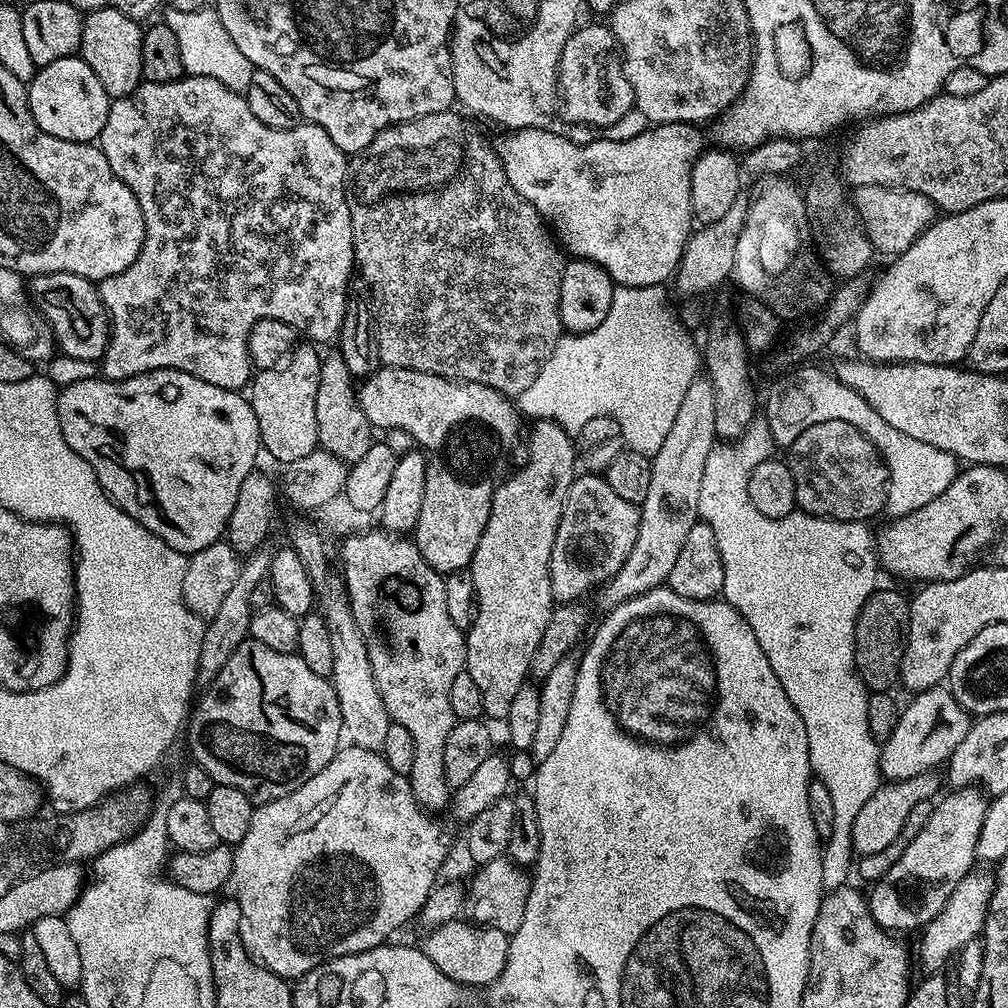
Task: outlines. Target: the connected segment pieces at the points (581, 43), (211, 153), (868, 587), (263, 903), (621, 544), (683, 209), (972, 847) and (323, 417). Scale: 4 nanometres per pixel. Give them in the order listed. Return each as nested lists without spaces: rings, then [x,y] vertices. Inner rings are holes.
[[[588,24],[577,27],[560,55],[560,64],[556,67],[556,94],[558,97],[558,116],[565,120],[565,125],[587,124],[593,130],[603,130],[622,114],[626,114],[634,107],[636,99],[634,90],[628,81],[628,75],[624,73],[624,61],[622,53],[616,43],[616,36],[611,27],[604,24]]]
[[[185,75],[165,84],[142,82],[129,96],[115,97],[109,103],[106,126],[102,126],[98,146],[102,154],[106,154],[106,162],[110,162],[110,170],[114,170],[114,174],[122,178],[126,186],[130,186],[134,198],[138,198],[144,219],[144,241],[138,258],[134,258],[134,262],[122,270],[122,274],[114,274],[98,284],[100,301],[108,311],[110,321],[108,345],[102,357],[103,379],[125,380],[139,372],[173,368],[194,374],[202,378],[202,382],[210,382],[214,386],[240,390],[254,375],[254,365],[248,353],[248,335],[254,322],[262,318],[278,318],[278,322],[286,322],[301,337],[312,342],[335,341],[339,337],[356,263],[346,187],[349,157],[334,146],[330,134],[326,134],[322,126],[301,122],[290,130],[267,128],[258,122],[258,118],[254,118],[247,99],[241,93],[222,86],[222,82],[214,78]]]
[[[754,422],[740,436],[740,439],[731,442],[720,442],[715,445],[706,458],[706,474],[702,474],[702,495],[698,497],[698,510],[700,511],[700,520],[709,524],[714,530],[714,542],[718,542],[718,550],[722,558],[724,579],[722,581],[722,596],[734,610],[746,618],[750,630],[754,630],[754,638],[758,638],[758,646],[762,646],[762,654],[766,654],[766,659],[770,661],[770,670],[778,674],[778,682],[782,682],[782,690],[786,690],[786,698],[798,710],[802,718],[802,726],[806,726],[806,738],[808,739],[808,761],[812,763],[812,770],[815,777],[822,781],[826,790],[830,790],[830,799],[834,802],[834,826],[832,832],[826,838],[826,843],[822,848],[820,861],[822,862],[822,886],[825,893],[833,892],[839,888],[845,887],[849,883],[848,875],[854,872],[854,853],[852,851],[852,831],[854,830],[854,818],[858,815],[858,810],[862,810],[862,805],[870,799],[870,794],[880,787],[882,777],[880,774],[880,750],[878,743],[872,731],[868,729],[868,697],[870,695],[867,688],[864,687],[864,681],[860,678],[860,673],[856,671],[856,623],[858,614],[866,602],[866,598],[877,591],[876,572],[881,571],[880,561],[876,555],[876,536],[871,532],[867,523],[858,520],[831,520],[821,516],[812,516],[808,512],[799,510],[791,512],[786,518],[766,518],[766,514],[758,514],[754,510],[754,502],[750,502],[748,493],[748,479],[758,466],[758,462],[769,459],[773,455],[774,443],[771,432],[764,422]]]
[[[351,746],[341,747],[329,764],[322,766],[318,774],[314,774],[305,784],[298,786],[298,790],[286,794],[286,798],[255,805],[250,818],[250,830],[246,830],[246,838],[242,838],[242,842],[235,845],[232,853],[231,879],[234,888],[236,884],[234,898],[240,903],[246,936],[255,959],[274,974],[285,978],[299,978],[320,967],[327,960],[377,948],[392,938],[411,916],[413,919],[419,913],[426,898],[438,883],[436,875],[448,856],[448,840],[436,820],[439,819],[429,815],[414,798],[412,787],[408,785],[408,777],[390,770],[381,753]]]
[[[580,474],[572,481],[558,522],[554,550],[550,554],[550,586],[556,602],[576,602],[591,588],[599,589],[622,570],[640,529],[639,507],[610,490],[600,474]]]
[[[657,124],[649,126],[638,138],[629,140],[605,140],[603,138],[593,138],[587,144],[575,144],[566,134],[560,136],[556,132],[551,132],[551,127],[543,128],[518,128],[508,130],[503,133],[504,137],[500,141],[495,141],[494,147],[502,166],[506,170],[506,176],[510,178],[510,186],[526,198],[539,210],[540,215],[550,225],[557,241],[562,245],[563,251],[569,257],[577,260],[590,260],[602,266],[606,274],[610,274],[613,285],[616,286],[654,286],[671,281],[676,274],[676,267],[680,265],[680,259],[684,249],[688,246],[688,237],[694,231],[694,217],[690,206],[690,174],[694,162],[705,151],[706,143],[700,137],[700,128],[694,124]]]
[[[976,786],[957,788],[949,793],[945,800],[935,801],[926,826],[914,834],[906,850],[902,850],[902,858],[898,858],[898,862],[886,870],[881,880],[871,885],[872,893],[867,893],[868,909],[872,911],[878,926],[893,934],[915,933],[936,919],[942,906],[946,906],[946,898],[954,894],[954,886],[958,886],[958,882],[973,871],[977,861],[978,834],[982,828],[982,818],[986,818],[989,801]]]
[[[325,355],[320,362],[318,378],[318,398],[314,402],[314,414],[318,414],[319,447],[325,452],[334,454],[334,458],[352,465],[370,450],[374,442],[374,429],[366,414],[362,414],[362,406],[358,395],[357,381],[350,374],[343,356]]]

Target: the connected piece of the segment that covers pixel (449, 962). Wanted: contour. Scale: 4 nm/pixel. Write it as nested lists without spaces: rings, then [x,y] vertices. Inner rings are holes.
[[[457,918],[449,924],[443,924],[431,929],[422,943],[422,951],[446,978],[454,982],[471,986],[471,984],[484,984],[490,986],[502,974],[508,961],[509,933],[477,926]],[[464,923],[464,924],[463,924]]]

